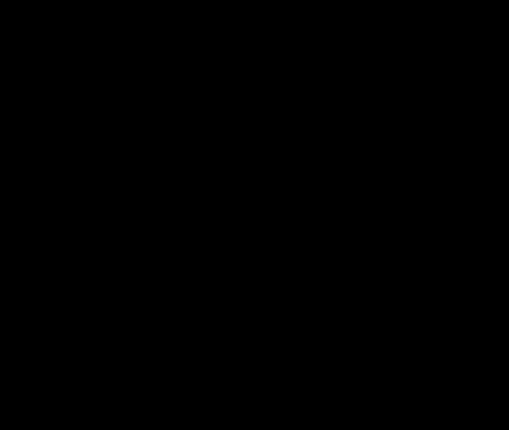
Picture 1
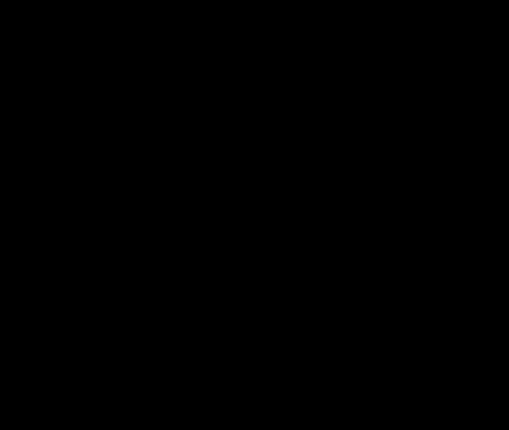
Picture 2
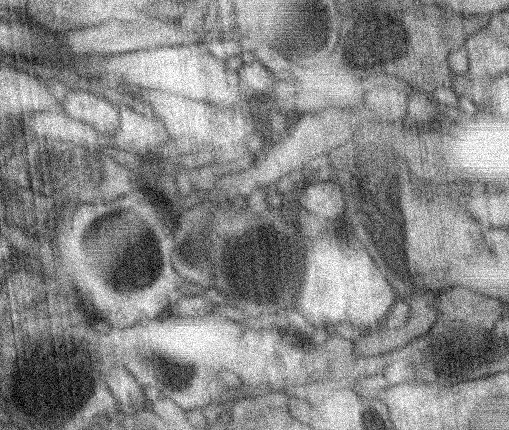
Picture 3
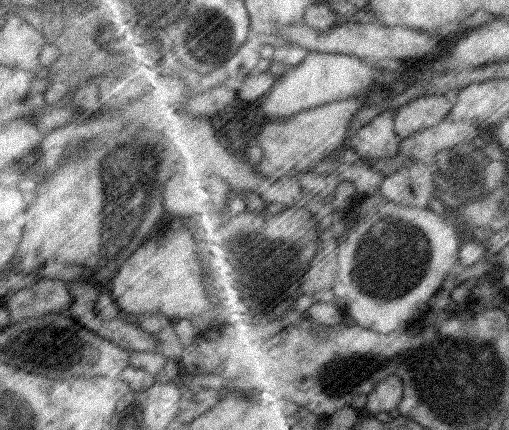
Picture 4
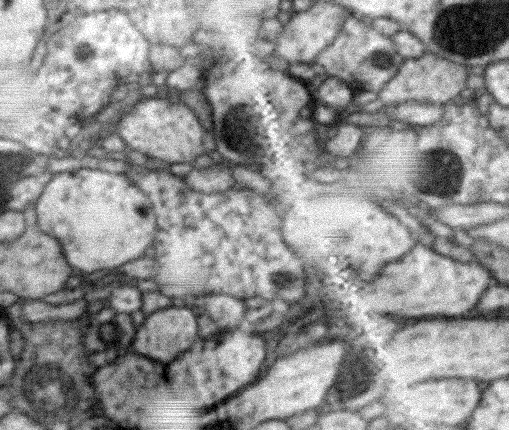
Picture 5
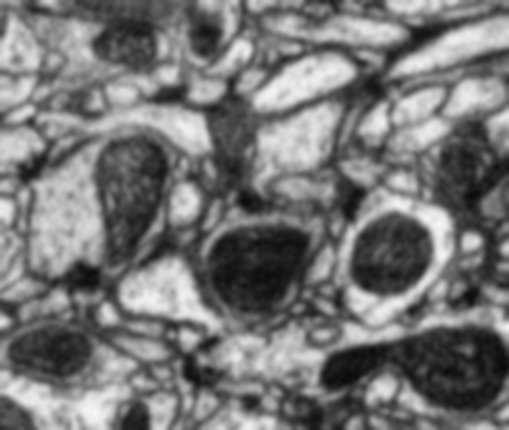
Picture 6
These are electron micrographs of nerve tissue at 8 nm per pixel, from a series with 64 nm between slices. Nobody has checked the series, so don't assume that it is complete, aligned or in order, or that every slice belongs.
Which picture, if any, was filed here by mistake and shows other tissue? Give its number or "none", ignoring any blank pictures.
5

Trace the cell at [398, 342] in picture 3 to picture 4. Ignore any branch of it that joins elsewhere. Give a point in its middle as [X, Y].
[129, 336]

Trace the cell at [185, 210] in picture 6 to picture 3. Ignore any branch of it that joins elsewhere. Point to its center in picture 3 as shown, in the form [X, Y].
[323, 199]

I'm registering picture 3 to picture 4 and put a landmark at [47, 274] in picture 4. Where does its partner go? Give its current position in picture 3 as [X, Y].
[458, 281]

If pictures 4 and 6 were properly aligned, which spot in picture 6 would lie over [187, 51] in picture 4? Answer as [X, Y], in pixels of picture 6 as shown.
[184, 44]

